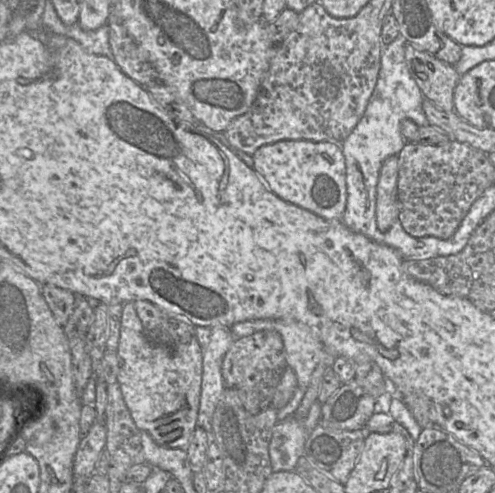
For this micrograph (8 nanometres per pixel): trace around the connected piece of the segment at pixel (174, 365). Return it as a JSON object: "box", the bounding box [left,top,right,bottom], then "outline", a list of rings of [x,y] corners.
{"box":[117,302,203,448],"outline":[[[128,302],[123,304],[117,355],[119,357],[117,381],[136,426],[140,431],[148,432],[153,440],[162,447],[185,448],[197,428],[200,407],[203,349],[196,335],[188,343],[177,347],[152,343],[145,334],[134,302]]]}

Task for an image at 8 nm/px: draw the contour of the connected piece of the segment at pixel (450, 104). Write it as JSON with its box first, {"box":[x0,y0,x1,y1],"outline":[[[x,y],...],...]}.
{"box":[405,43,461,112],"outline":[[[411,43],[405,45],[405,59],[424,98],[445,112],[454,111],[454,89],[461,76],[455,66],[435,58]]]}

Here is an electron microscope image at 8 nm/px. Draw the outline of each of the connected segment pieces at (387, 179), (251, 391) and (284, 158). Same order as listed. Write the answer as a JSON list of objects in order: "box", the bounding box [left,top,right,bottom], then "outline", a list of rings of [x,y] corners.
[{"box":[376,155,398,231],"outline":[[[392,155],[383,161],[376,185],[376,225],[380,231],[387,231],[398,219],[397,183],[398,155]]]},{"box":[222,330,287,415],"outline":[[[262,330],[233,341],[223,358],[222,376],[225,387],[237,390],[245,410],[251,415],[257,415],[271,405],[287,366],[281,335],[277,331]]]},{"box":[252,139,346,220],"outline":[[[306,139],[280,140],[260,146],[252,155],[253,169],[281,199],[327,220],[341,220],[346,206],[345,158],[340,143]]]}]

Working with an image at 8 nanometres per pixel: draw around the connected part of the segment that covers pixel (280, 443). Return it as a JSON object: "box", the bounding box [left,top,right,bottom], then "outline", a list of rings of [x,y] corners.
{"box":[269,416,308,472],"outline":[[[294,416],[278,421],[273,428],[269,444],[269,455],[274,472],[296,469],[298,459],[304,455],[308,435],[303,421]]]}

